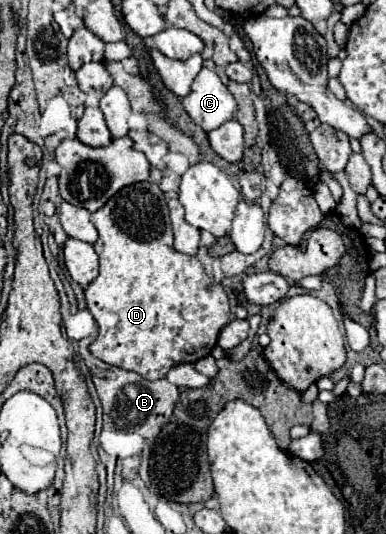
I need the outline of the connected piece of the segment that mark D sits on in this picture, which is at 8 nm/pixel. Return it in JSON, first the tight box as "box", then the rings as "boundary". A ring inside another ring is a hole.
{"box":[84,181,230,381],"boundary":[[[150,181],[120,189],[102,209],[92,213],[98,229],[94,249],[100,257],[100,275],[84,289],[86,307],[98,323],[98,337],[90,343],[90,353],[108,365],[140,373],[148,381],[158,381],[178,363],[196,363],[216,347],[220,329],[228,323],[230,303],[224,287],[204,273],[194,255],[182,255],[172,245],[172,225],[168,205],[158,185]]]}

